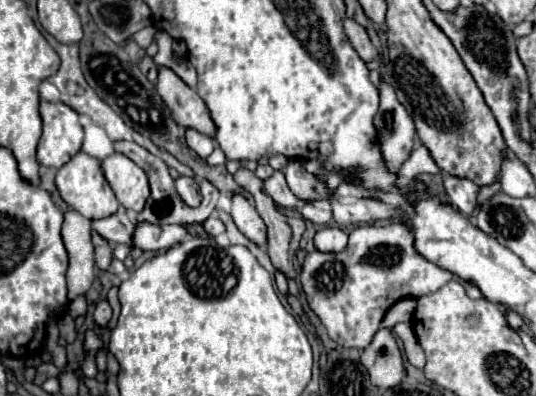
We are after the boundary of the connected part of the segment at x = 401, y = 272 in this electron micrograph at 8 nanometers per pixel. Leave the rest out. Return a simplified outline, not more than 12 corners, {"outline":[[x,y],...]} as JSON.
{"outline":[[400,221],[352,229],[344,251],[312,251],[310,309],[342,347],[372,343],[404,297],[450,271]]}

